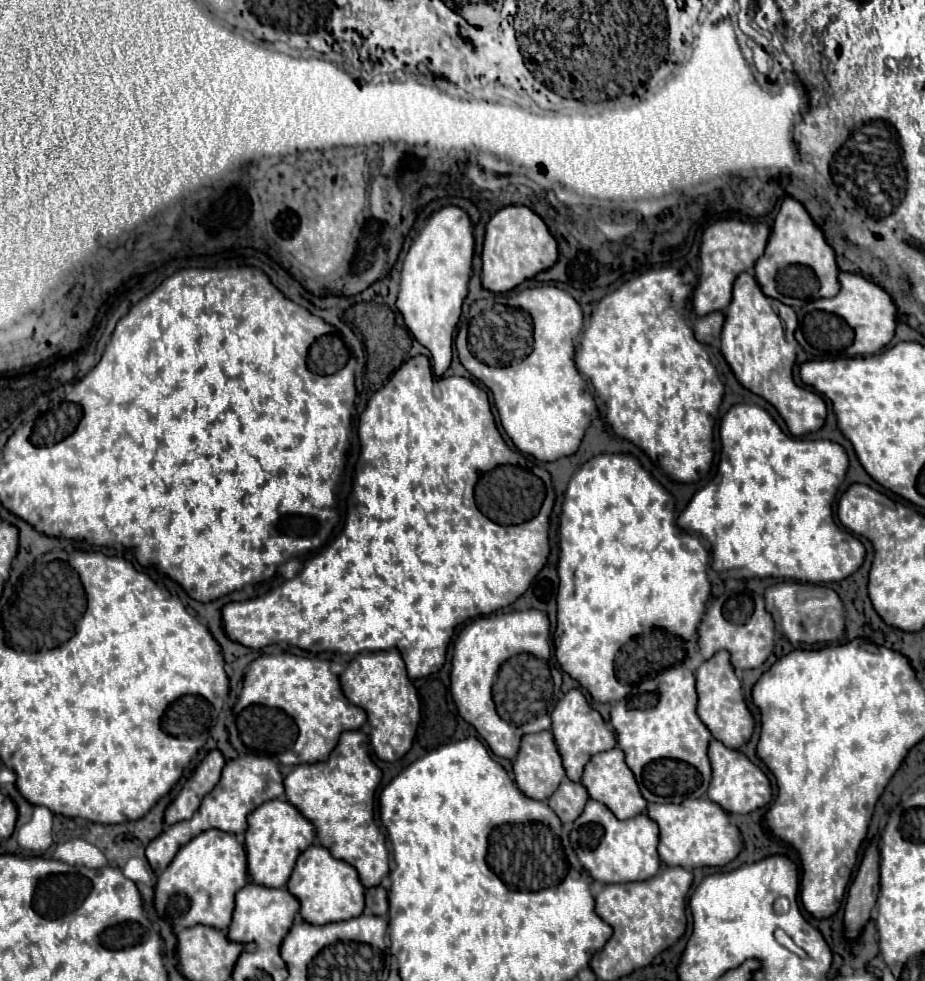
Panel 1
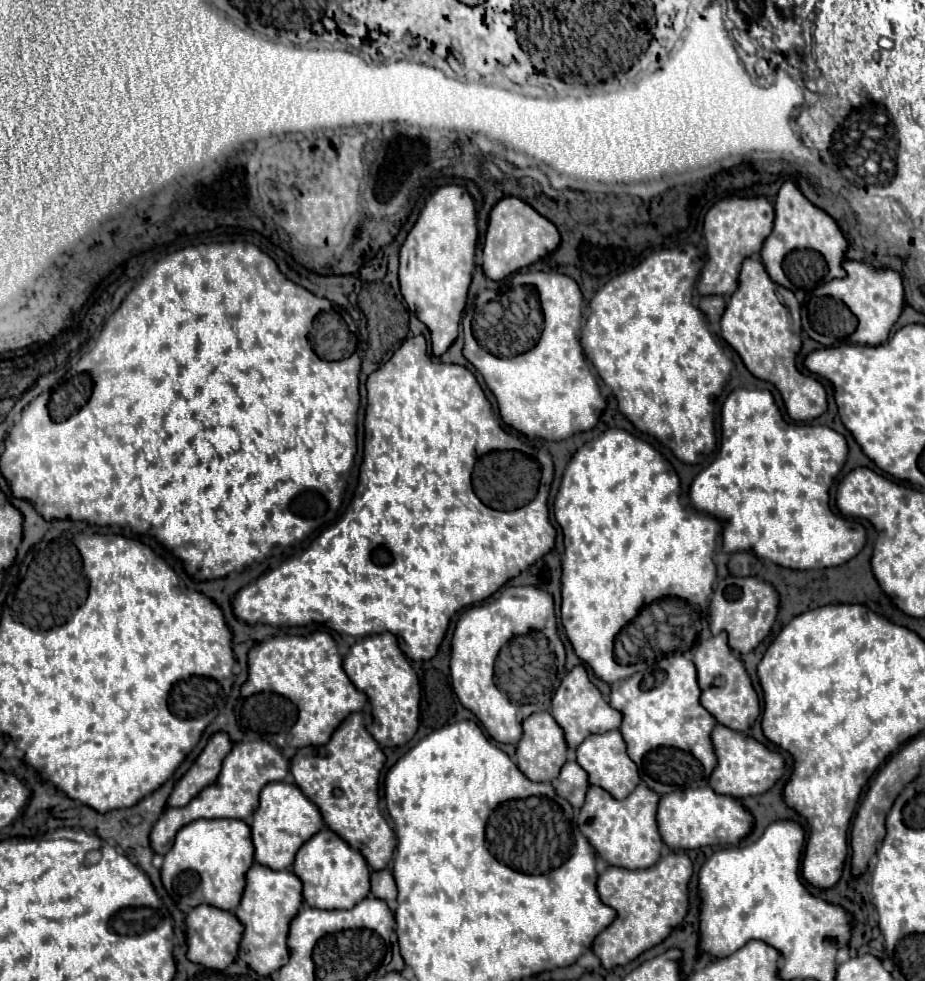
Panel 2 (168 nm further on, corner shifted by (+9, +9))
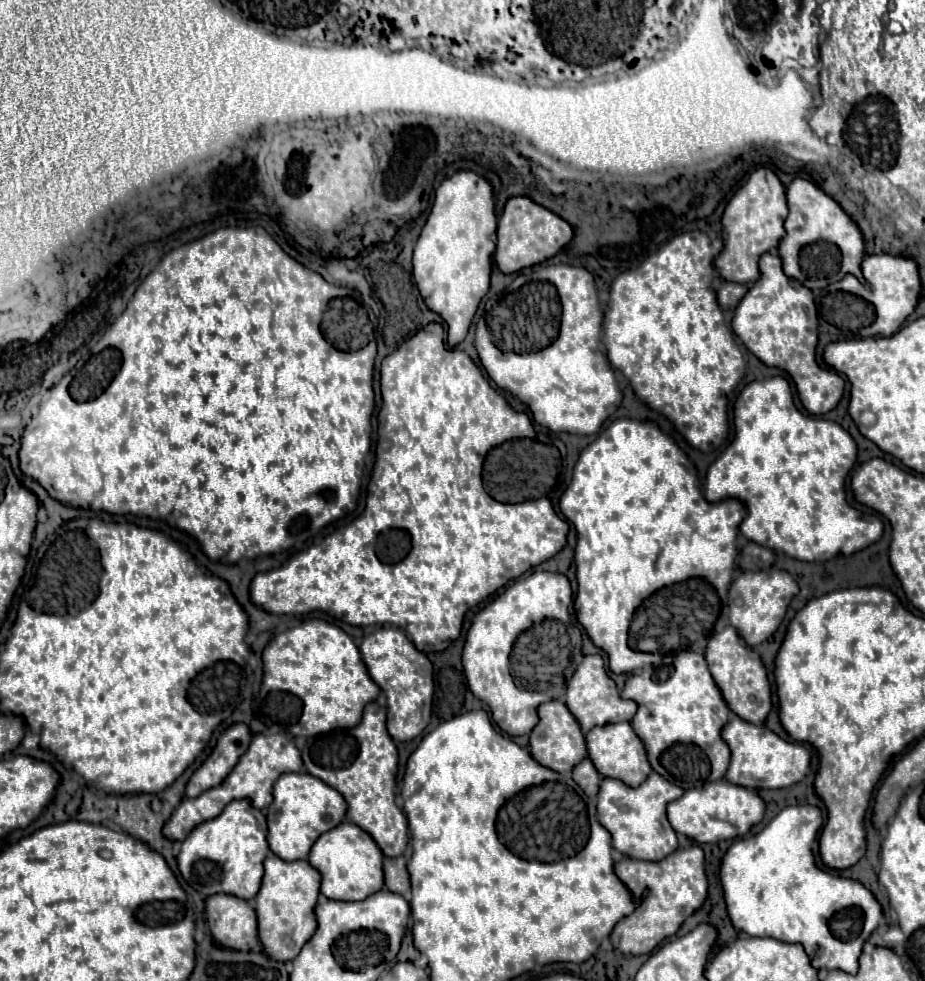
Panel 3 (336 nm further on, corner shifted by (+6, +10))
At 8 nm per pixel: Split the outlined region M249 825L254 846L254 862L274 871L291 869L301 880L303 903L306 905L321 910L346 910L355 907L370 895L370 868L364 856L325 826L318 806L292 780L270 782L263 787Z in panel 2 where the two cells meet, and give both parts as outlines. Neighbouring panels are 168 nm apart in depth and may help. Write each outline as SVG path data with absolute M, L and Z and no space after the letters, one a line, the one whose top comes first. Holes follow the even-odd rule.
M292 780L270 782L259 794L259 802L249 819L254 862L274 871L288 870L296 852L313 834L325 826L318 806L309 800Z
M326 826L301 845L290 869L301 880L303 903L312 908L346 910L370 895L370 868L364 856Z

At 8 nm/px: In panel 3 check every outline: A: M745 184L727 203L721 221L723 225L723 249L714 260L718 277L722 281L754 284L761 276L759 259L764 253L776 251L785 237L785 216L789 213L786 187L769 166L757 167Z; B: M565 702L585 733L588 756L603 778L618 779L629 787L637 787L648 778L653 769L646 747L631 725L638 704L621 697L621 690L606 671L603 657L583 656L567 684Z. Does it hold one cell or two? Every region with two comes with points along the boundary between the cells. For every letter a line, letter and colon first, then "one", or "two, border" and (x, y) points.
A: one
B: two, border (630, 722), (621, 720), (600, 724), (590, 728), (585, 733)

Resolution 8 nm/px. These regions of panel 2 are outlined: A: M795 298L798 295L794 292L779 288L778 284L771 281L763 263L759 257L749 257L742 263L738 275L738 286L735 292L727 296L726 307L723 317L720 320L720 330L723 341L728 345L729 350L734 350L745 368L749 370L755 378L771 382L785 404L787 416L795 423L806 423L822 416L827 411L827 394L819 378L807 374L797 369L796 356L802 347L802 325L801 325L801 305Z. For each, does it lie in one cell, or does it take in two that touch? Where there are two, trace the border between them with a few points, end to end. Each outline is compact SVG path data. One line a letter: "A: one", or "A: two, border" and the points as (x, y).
A: one

